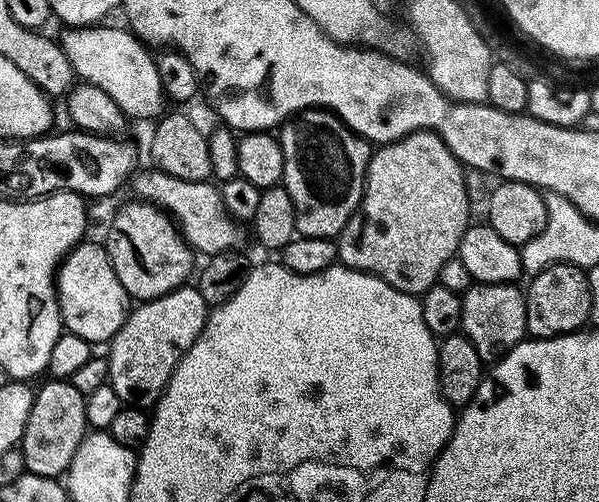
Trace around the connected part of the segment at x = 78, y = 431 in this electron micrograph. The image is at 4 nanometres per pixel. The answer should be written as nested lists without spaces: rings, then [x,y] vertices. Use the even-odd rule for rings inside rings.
[[[62,378],[48,380],[42,388],[37,389],[20,445],[27,471],[54,479],[63,477],[69,471],[88,433],[85,397],[75,383]]]

